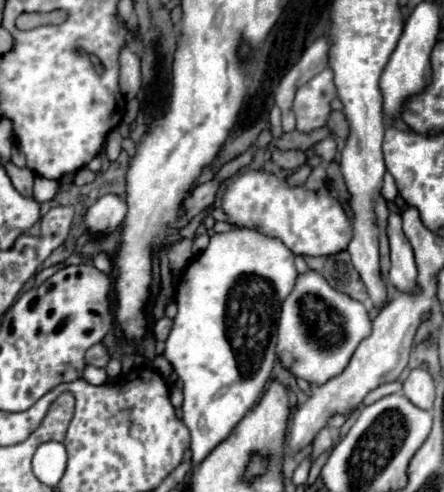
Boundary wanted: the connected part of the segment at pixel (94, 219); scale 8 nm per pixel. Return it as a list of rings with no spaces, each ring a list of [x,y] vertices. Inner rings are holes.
[[[106,194],[94,206],[88,208],[86,230],[96,234],[108,234],[124,220],[126,212],[128,212],[128,204],[122,196]]]

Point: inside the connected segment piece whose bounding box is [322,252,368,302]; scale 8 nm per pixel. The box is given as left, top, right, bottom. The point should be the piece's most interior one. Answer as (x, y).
(340, 274)

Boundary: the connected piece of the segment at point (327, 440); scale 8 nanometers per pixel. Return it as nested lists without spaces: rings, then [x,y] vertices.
[[[324,428],[324,430],[320,430],[320,434],[316,436],[316,442],[312,444],[312,462],[316,462],[316,458],[324,452],[324,450],[328,450],[332,446],[332,432],[328,430],[328,428]]]

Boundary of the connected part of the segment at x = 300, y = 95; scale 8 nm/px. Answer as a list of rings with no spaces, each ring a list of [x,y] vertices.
[[[332,70],[316,74],[306,86],[296,92],[294,112],[296,112],[296,130],[312,132],[326,124],[330,114],[330,100],[336,98]]]

